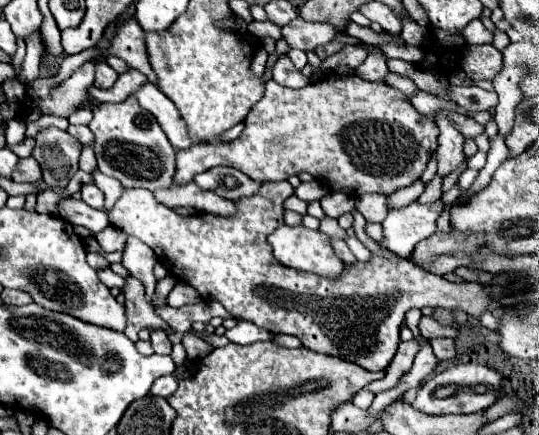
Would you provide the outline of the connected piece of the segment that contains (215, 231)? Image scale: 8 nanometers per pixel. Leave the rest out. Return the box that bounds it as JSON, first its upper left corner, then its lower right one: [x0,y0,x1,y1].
[109,180,503,372]

